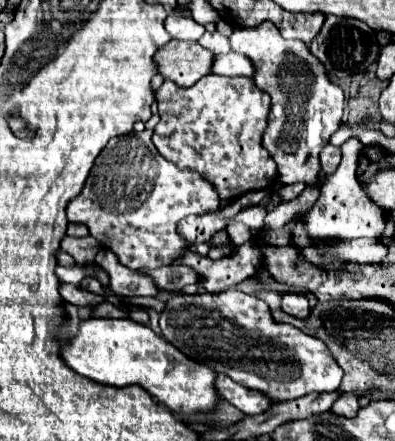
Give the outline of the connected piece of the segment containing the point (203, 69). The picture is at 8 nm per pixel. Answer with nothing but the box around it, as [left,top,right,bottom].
[154,40,214,86]

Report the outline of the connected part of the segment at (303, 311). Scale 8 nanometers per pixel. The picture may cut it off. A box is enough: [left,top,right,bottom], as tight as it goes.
[282,292,310,318]

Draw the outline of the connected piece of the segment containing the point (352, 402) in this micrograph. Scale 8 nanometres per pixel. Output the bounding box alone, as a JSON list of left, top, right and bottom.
[332,394,360,418]

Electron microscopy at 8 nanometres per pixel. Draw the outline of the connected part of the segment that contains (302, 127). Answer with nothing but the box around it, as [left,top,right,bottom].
[230,22,344,186]

